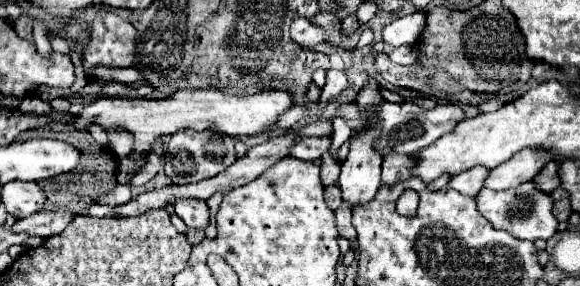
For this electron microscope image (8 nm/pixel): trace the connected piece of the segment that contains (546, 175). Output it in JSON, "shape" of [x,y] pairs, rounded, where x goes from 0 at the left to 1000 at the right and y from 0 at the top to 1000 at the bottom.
{"shape":[[[945,566],[921,622],[917,636],[924,643],[928,664],[938,664],[938,678],[948,678],[955,657],[966,650],[962,636],[962,566]]]}

